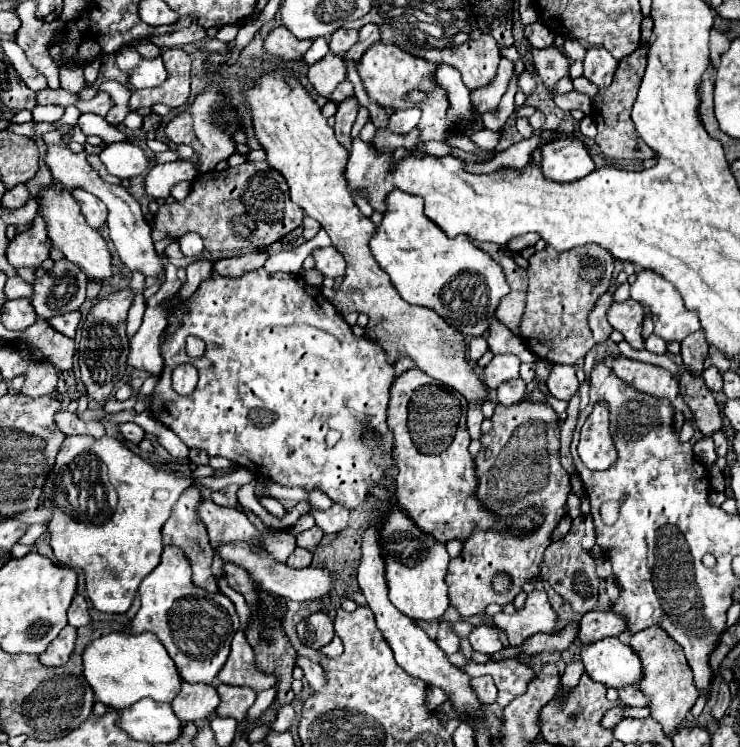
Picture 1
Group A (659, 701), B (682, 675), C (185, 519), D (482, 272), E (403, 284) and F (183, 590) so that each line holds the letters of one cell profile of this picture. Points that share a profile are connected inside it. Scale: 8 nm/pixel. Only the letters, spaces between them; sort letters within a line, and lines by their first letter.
A B
C
D E
F

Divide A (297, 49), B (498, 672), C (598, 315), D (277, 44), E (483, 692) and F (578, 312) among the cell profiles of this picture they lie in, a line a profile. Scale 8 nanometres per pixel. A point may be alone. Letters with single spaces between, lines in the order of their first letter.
A D
B
C
E
F

